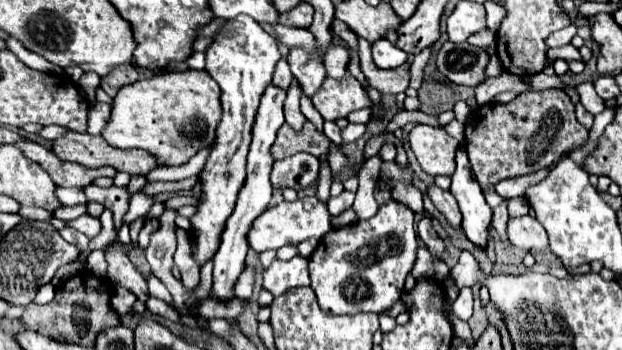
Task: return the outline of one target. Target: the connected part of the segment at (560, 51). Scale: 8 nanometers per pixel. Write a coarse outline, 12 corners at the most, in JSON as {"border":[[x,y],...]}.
{"border":[[572,44],[551,48],[547,57],[563,59],[568,63],[581,60],[579,49]]}

